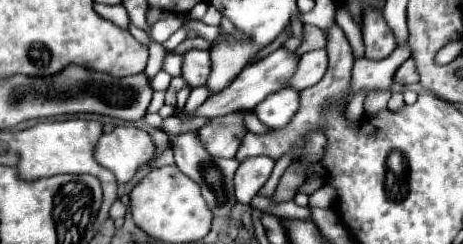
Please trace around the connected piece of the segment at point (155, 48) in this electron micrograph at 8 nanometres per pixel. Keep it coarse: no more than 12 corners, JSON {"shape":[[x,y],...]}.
{"shape":[[148,20],[149,58],[144,72],[151,80],[162,70],[166,50],[153,40]]}

